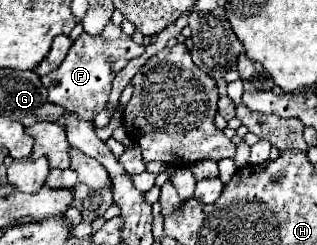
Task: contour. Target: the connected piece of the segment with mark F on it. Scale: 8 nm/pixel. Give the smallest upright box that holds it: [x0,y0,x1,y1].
[42,22,144,120]

